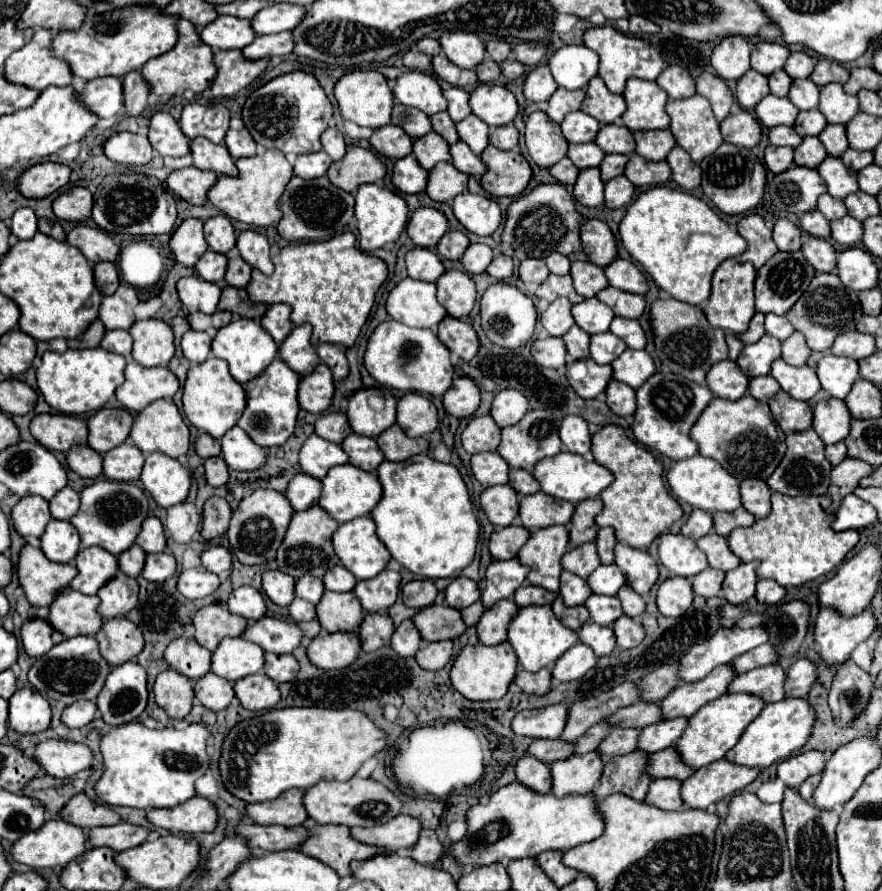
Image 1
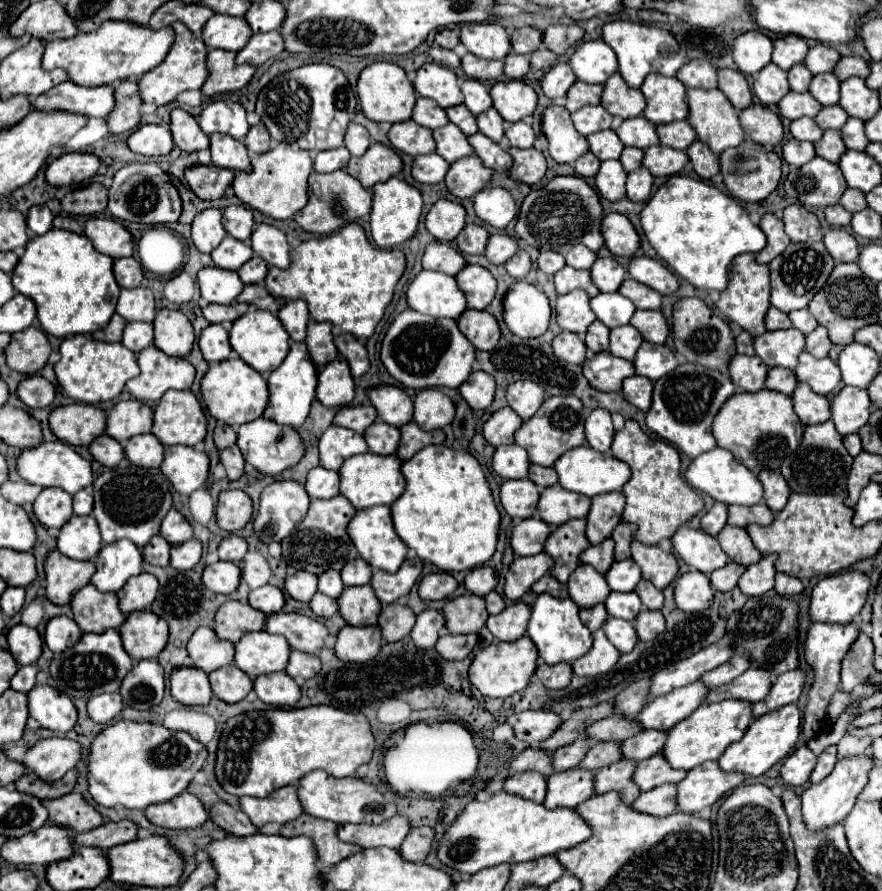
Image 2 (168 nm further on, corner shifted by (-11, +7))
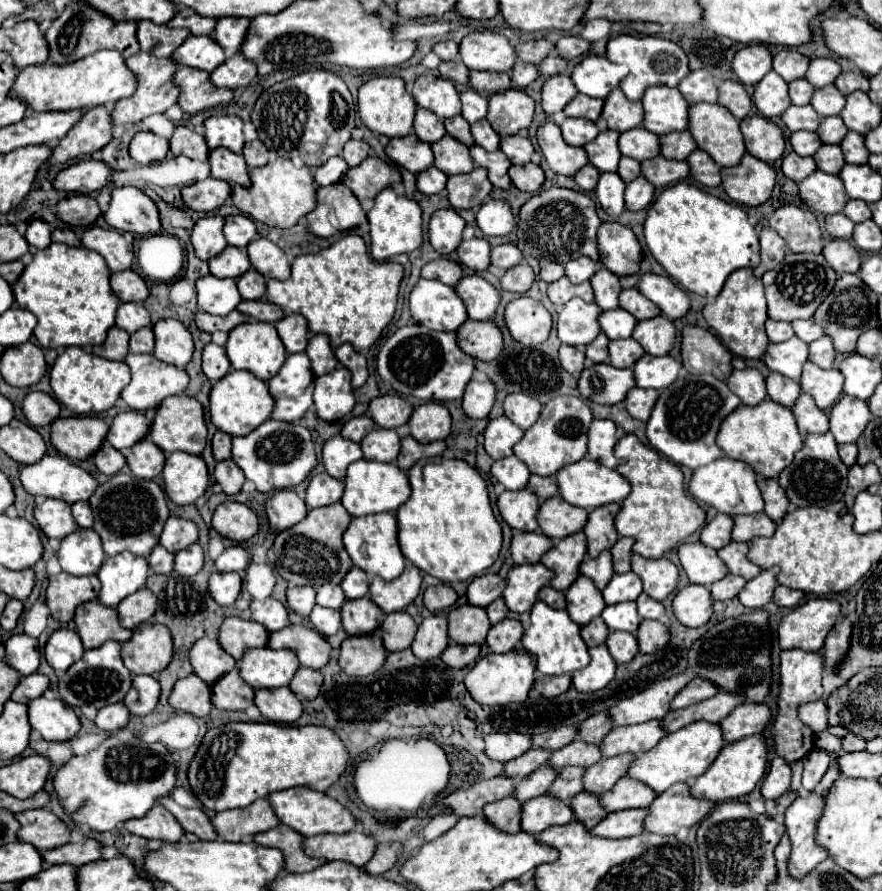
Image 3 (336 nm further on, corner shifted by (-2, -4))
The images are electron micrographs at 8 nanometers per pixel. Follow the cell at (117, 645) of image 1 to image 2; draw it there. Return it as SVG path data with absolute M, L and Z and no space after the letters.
M132 612L128 620L118 628L126 652L138 662L144 658L156 658L168 642L168 624L154 612Z

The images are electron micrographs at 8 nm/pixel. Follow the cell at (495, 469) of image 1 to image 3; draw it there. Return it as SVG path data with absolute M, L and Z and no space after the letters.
M515 455L495 461L493 467L491 467L491 475L493 475L505 489L511 489L511 491L525 489L525 487L527 487L527 479L531 477L527 465L525 465L523 461L519 461Z

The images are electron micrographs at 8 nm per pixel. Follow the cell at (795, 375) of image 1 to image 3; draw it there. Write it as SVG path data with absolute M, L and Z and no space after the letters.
M811 361L805 363L801 375L801 391L809 393L819 409L831 407L843 393L843 377L835 369L821 369L815 367Z

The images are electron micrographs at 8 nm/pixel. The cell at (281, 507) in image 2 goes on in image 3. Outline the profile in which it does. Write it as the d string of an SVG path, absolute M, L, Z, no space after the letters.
M281 489L267 501L265 513L273 531L285 531L299 523L307 515L307 509L305 501L295 491Z

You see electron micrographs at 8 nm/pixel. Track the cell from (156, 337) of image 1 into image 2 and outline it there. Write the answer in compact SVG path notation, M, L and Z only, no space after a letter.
M158 310L154 320L154 346L168 356L188 358L194 344L194 328L178 310Z

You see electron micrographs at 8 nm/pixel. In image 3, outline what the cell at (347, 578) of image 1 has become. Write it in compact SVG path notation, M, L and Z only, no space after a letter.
M353 567L345 575L345 579L341 581L341 589L343 589L343 593L345 593L347 599L359 599L359 597L367 595L369 581L371 581L371 577L365 571L361 571L359 567Z

